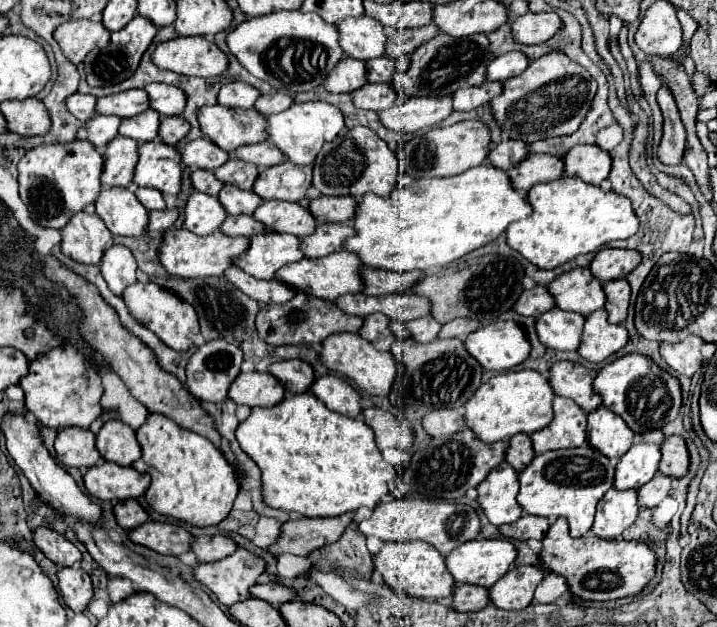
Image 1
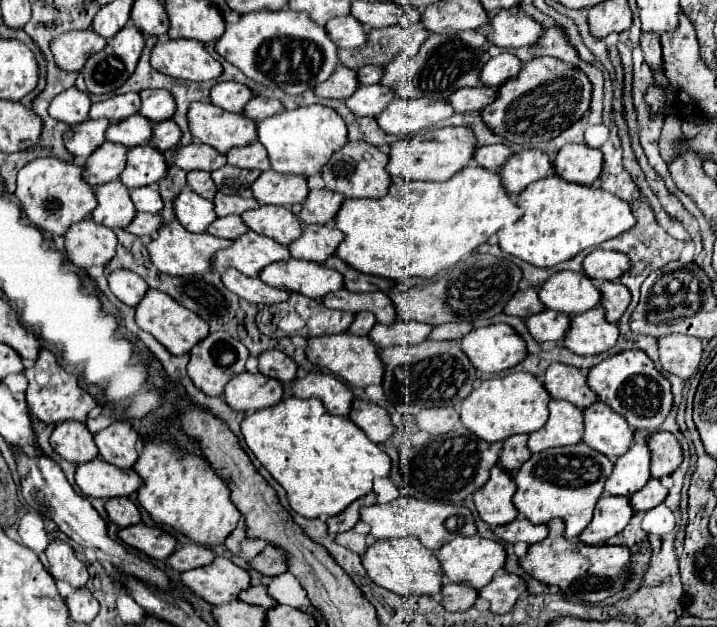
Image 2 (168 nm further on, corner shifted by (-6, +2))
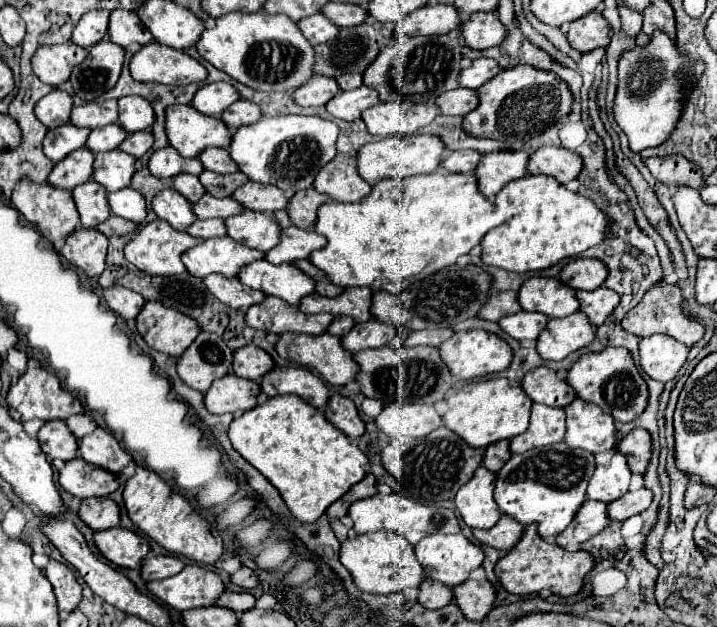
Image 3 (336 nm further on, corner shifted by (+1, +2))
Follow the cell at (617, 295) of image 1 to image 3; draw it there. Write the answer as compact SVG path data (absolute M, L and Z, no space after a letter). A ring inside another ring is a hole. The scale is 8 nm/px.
M597 287L593 291L577 291L575 297L579 299L579 311L583 311L595 327L601 325L619 303L619 295L607 287Z

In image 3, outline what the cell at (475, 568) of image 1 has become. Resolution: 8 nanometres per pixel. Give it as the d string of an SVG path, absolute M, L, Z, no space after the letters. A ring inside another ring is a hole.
M433 533L415 545L415 555L429 579L453 589L483 563L481 547L469 543L461 533Z

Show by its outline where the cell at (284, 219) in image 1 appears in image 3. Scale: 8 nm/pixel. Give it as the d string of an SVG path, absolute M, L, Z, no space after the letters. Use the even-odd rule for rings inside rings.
M247 209L235 217L227 217L225 227L231 239L263 253L273 249L281 235L281 227L277 225L275 217Z

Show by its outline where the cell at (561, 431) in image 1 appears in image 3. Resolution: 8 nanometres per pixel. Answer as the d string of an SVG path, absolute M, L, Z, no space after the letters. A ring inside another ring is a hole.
M533 403L531 407L531 423L529 429L511 439L511 453L525 453L533 447L549 445L563 441L565 435L565 411L557 407L547 407L541 403Z

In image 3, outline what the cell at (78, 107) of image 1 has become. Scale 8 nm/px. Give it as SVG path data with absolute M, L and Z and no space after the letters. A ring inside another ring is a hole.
M53 89L49 95L39 99L39 103L35 105L35 115L41 123L47 125L47 129L55 129L59 125L69 123L71 109L73 109L71 95L61 89Z

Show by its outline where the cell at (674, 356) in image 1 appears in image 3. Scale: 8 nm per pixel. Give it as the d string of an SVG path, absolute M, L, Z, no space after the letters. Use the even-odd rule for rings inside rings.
M669 335L643 337L639 341L639 365L643 371L661 383L671 381L685 363L689 347Z

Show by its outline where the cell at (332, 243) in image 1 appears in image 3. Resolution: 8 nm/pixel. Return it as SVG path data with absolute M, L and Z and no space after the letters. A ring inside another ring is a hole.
M287 227L287 229L281 229L279 245L269 249L265 253L265 259L273 265L293 263L293 261L299 261L299 259L307 259L311 251L321 249L323 245L327 245L327 239L317 235L315 231Z

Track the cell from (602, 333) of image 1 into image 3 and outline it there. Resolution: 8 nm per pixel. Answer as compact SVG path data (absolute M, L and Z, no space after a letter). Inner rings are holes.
M575 311L569 317L549 319L537 337L537 353L545 361L561 361L569 353L589 345L595 339L595 327L585 313Z

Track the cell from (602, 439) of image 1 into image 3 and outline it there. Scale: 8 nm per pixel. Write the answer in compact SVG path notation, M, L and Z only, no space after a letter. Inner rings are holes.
M575 399L565 407L567 413L567 433L565 443L569 447L579 447L589 453L609 451L617 445L615 425L609 413L601 411L593 403L585 403L583 399Z

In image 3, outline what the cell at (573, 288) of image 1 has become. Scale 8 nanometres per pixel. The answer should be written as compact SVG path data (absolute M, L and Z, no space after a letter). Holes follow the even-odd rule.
M529 277L523 281L517 301L523 311L539 311L547 317L565 317L579 309L575 291L559 279Z

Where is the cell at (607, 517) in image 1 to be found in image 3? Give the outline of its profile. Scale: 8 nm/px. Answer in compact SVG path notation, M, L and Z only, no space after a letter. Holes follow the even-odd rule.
M587 499L587 501L583 501L581 511L577 511L577 517L573 517L571 525L567 525L567 529L563 529L557 535L555 543L559 547L565 547L565 549L579 547L587 539L601 533L601 529L605 529L605 525L609 525L607 505L601 501Z

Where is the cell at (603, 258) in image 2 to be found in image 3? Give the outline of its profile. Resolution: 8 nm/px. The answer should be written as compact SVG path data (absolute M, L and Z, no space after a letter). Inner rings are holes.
M575 259L567 263L559 273L559 281L573 287L575 291L593 291L605 281L605 277L605 265L597 259Z

